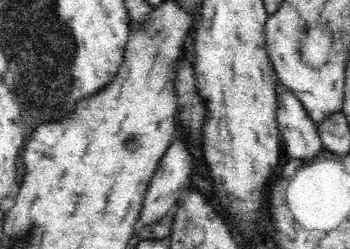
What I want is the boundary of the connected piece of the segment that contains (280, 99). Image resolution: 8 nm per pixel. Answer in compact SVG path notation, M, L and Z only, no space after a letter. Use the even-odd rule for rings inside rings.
M275 77L277 93L277 123L281 133L281 144L289 157L310 160L323 149L317 125L308 115L301 101L285 84Z

